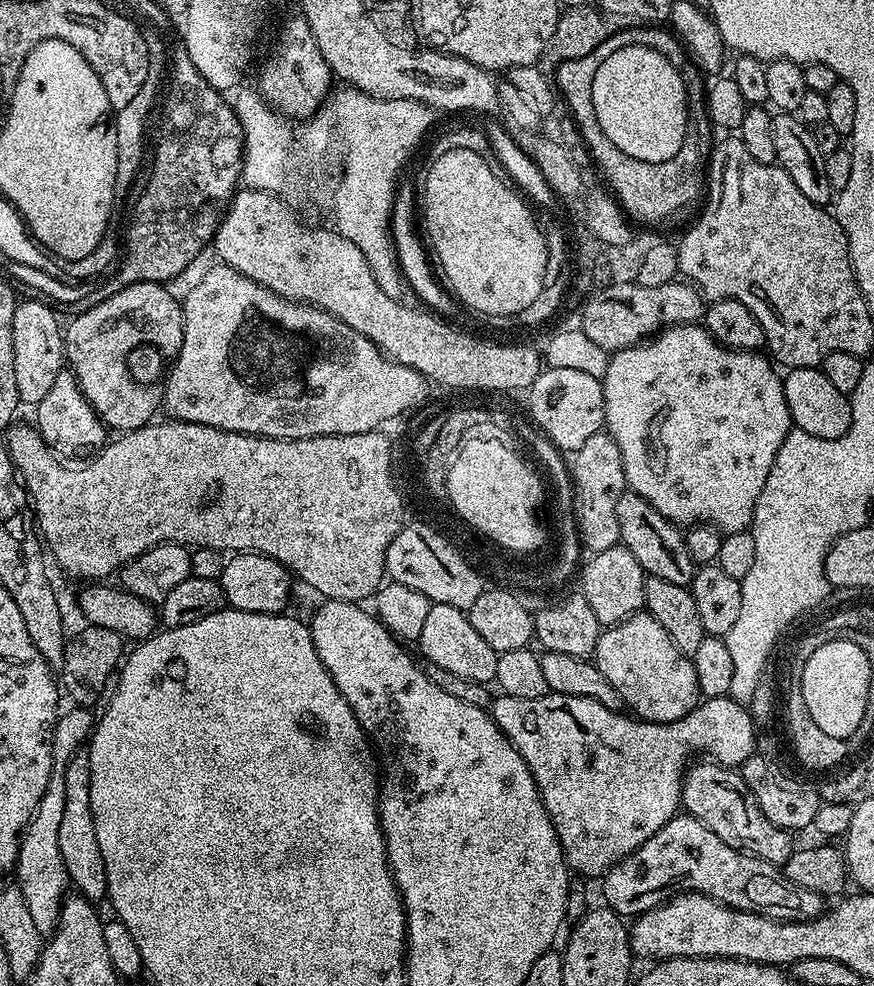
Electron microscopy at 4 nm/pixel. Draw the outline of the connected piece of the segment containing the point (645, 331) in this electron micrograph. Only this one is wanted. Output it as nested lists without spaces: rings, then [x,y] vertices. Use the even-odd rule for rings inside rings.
[[[683,278],[666,282],[666,286],[642,286],[631,282],[609,284],[601,289],[600,293],[597,291],[587,297],[582,327],[586,338],[598,342],[602,351],[609,354],[641,343],[674,324],[700,324],[704,319],[705,296],[695,284]]]

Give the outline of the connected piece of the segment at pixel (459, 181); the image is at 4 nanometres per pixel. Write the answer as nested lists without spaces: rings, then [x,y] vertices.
[[[449,148],[439,154],[441,156],[429,166],[428,179],[424,182],[422,224],[428,227],[428,236],[432,239],[430,248],[440,259],[440,268],[448,279],[447,287],[461,305],[469,304],[476,312],[516,318],[545,287],[548,246],[541,225],[538,222],[536,225],[533,209],[507,183],[503,184],[505,181],[486,166],[481,156],[461,148]]]

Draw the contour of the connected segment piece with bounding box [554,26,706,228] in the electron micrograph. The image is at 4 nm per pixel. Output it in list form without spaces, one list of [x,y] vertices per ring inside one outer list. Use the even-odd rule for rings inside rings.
[[[624,26],[619,29],[621,32],[613,31],[601,44],[590,54],[583,55],[582,58],[571,59],[570,61],[562,61],[561,64],[555,65],[554,68],[554,87],[558,93],[559,99],[568,109],[567,115],[571,117],[573,123],[576,124],[577,130],[581,132],[582,138],[585,140],[585,145],[588,148],[588,153],[591,156],[591,163],[597,168],[600,167],[600,172],[604,175],[604,180],[609,184],[611,195],[618,201],[621,209],[637,225],[649,224],[652,228],[660,228],[663,224],[668,224],[673,220],[676,224],[687,225],[693,219],[694,211],[692,212],[691,196],[701,195],[702,188],[696,185],[696,180],[692,176],[701,175],[702,164],[700,168],[700,144],[693,138],[685,139],[683,146],[678,150],[678,154],[674,154],[674,158],[670,158],[666,162],[658,162],[651,164],[650,162],[638,162],[634,158],[630,158],[626,154],[619,152],[610,142],[610,138],[606,138],[606,134],[602,134],[602,126],[598,126],[598,114],[594,114],[594,98],[592,97],[592,87],[594,86],[594,74],[598,74],[598,66],[602,66],[602,62],[606,62],[606,58],[610,58],[610,54],[614,54],[614,50],[622,50],[631,44],[645,44],[654,50],[658,50],[666,59],[673,62],[681,62],[682,75],[684,77],[684,85],[686,86],[686,94],[688,95],[688,114],[689,117],[694,114],[703,113],[706,108],[706,76],[700,71],[700,68],[694,61],[689,58],[688,50],[681,42],[679,36],[675,32],[664,26]]]

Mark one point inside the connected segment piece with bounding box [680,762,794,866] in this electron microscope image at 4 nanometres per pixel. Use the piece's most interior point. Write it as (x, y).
(715, 794)

